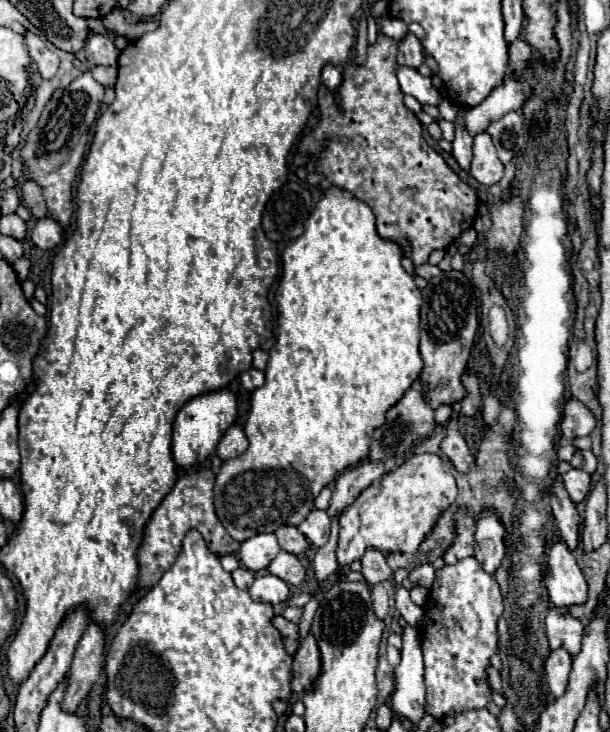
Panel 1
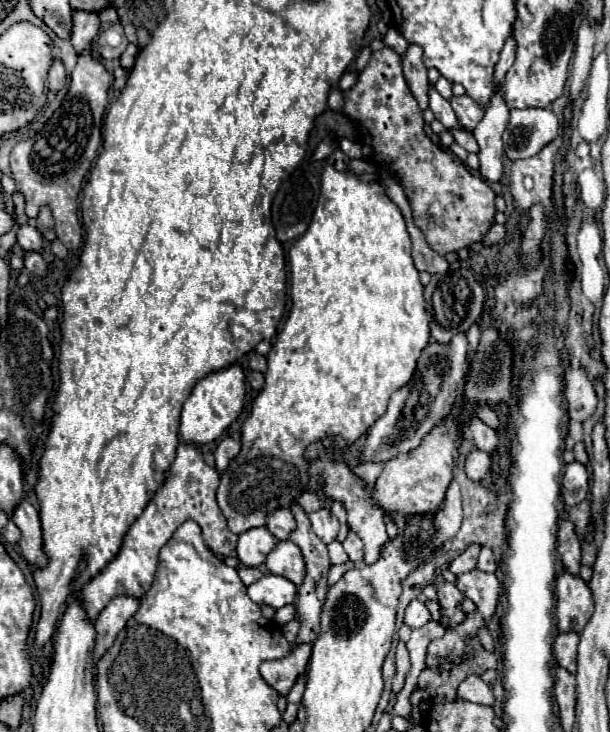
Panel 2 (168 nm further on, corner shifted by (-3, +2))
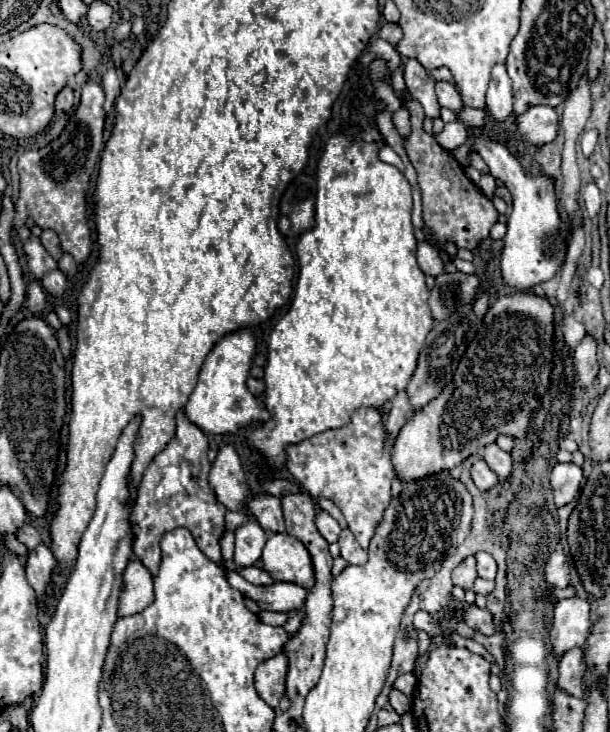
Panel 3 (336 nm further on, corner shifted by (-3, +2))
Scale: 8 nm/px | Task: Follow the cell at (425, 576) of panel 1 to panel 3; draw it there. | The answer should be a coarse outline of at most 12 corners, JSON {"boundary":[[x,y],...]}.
{"boundary":[[465,608],[463,618],[475,632],[493,636],[497,626],[489,610]]}

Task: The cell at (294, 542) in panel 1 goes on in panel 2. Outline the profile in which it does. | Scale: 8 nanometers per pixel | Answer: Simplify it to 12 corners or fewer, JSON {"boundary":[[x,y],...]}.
{"boundary":[[289,508],[267,516],[267,530],[279,540],[289,540],[295,518]]}

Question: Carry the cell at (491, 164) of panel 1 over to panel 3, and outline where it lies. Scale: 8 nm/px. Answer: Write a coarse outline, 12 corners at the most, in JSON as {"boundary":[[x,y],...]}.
{"boundary":[[505,64],[491,72],[487,112],[503,122],[513,112],[513,92]]}

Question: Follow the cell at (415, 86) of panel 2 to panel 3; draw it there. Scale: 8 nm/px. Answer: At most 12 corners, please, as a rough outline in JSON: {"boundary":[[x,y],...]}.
{"boundary":[[407,60],[405,84],[427,118],[439,118],[435,82],[417,62]]}

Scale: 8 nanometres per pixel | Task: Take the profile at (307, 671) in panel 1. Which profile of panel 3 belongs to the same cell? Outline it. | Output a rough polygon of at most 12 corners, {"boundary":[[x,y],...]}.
{"boundary":[[283,652],[255,670],[255,690],[273,710],[285,696]]}

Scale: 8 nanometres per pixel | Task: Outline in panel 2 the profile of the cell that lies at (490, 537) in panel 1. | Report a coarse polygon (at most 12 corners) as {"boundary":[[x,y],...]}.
{"boundary":[[489,546],[481,548],[477,568],[495,572],[497,564]]}

